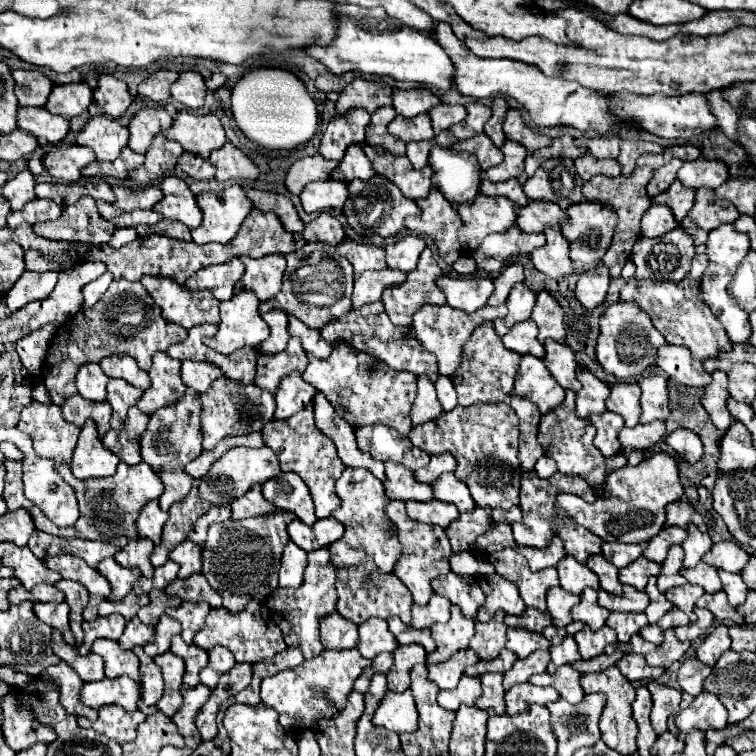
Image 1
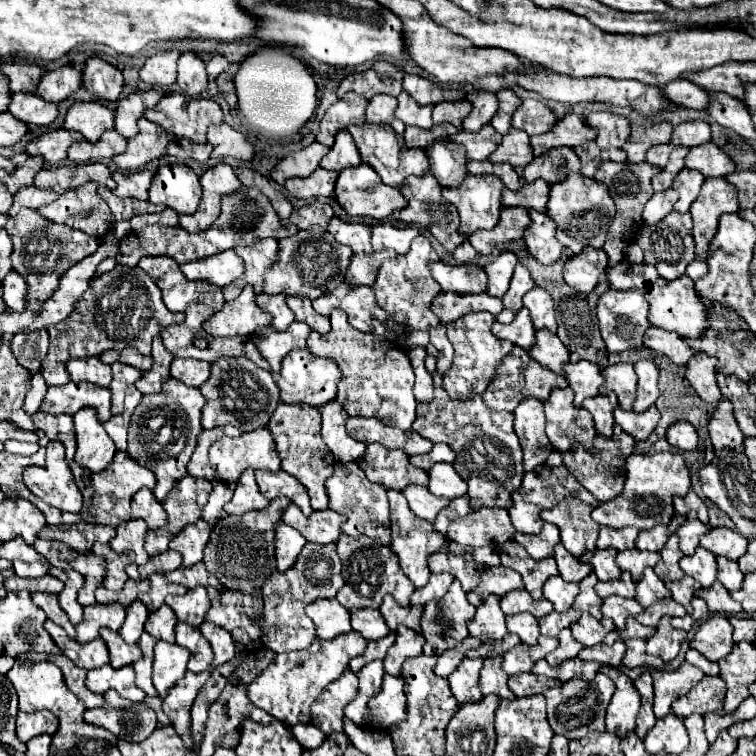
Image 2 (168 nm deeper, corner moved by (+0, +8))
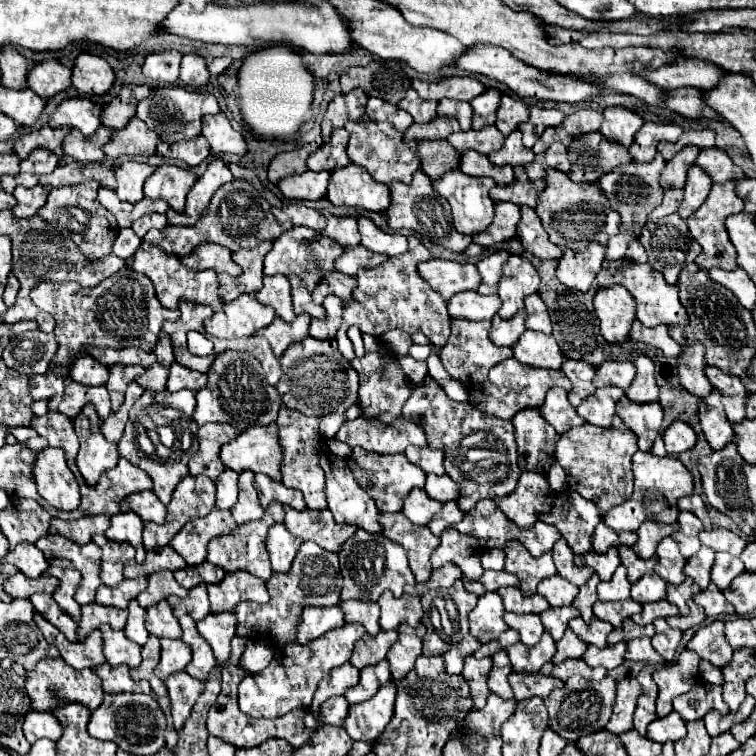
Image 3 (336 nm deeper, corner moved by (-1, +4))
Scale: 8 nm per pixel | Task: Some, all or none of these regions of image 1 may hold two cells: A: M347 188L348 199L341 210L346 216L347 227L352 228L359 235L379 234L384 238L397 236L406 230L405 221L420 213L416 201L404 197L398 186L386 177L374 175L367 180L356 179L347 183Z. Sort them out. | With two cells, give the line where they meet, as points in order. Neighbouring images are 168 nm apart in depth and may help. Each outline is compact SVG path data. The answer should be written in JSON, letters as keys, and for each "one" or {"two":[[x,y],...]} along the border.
{"A":"one"}

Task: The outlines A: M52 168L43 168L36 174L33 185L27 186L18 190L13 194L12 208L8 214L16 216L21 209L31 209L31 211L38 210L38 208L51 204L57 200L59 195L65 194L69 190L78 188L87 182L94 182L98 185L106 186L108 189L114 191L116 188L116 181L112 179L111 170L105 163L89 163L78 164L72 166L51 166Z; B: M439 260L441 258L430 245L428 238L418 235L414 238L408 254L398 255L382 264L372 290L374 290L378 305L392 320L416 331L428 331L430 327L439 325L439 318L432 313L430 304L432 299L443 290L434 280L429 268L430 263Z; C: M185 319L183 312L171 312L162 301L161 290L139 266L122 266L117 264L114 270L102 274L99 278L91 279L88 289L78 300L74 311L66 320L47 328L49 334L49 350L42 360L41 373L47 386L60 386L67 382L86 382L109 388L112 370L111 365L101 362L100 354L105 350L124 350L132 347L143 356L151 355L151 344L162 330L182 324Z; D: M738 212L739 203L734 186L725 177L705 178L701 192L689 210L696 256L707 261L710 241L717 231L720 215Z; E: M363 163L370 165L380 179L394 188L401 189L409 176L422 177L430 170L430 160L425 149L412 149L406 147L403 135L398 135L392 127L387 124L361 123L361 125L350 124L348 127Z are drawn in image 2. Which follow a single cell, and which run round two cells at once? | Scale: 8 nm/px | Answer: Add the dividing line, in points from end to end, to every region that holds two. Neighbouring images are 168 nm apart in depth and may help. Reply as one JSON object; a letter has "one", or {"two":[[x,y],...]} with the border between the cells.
{"A":{"two":[[32,185],[41,189],[52,189],[58,195]]},"B":"one","C":{"two":[[98,357],[90,355],[71,359],[66,364],[71,380]]},"D":"one","E":"one"}

